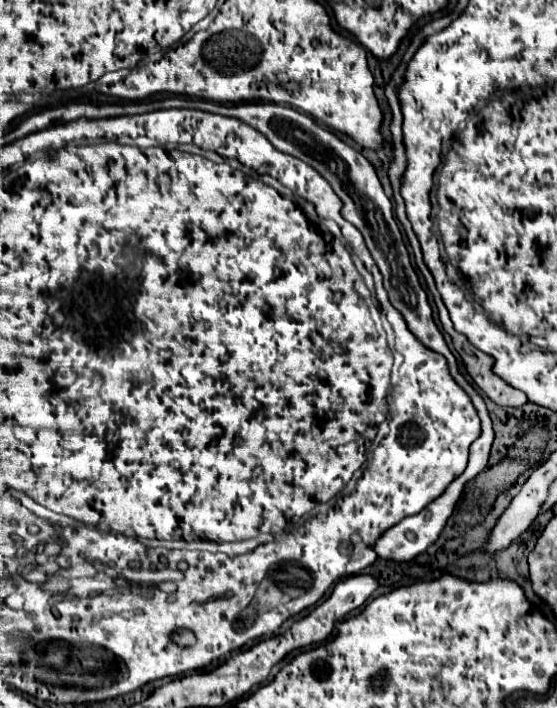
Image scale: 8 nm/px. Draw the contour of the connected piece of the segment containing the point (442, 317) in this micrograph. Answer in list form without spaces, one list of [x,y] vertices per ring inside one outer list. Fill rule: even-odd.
[[[427,267],[419,269],[425,277],[425,283],[429,287],[429,291],[433,293],[433,299],[435,299],[435,305],[437,305],[437,311],[439,311],[439,321],[445,329],[445,333],[451,335],[451,341],[453,341],[453,347],[455,351],[459,353],[467,373],[471,375],[475,387],[485,393],[493,403],[501,405],[501,407],[521,407],[527,403],[527,397],[521,393],[521,391],[515,391],[513,387],[507,387],[507,383],[503,383],[503,379],[499,379],[497,375],[493,375],[491,371],[491,357],[489,355],[483,355],[481,351],[475,351],[475,347],[471,347],[467,343],[467,337],[465,335],[459,335],[455,329],[453,329],[453,323],[449,319],[449,313],[439,297],[439,291],[433,283],[433,277],[429,273]]]

